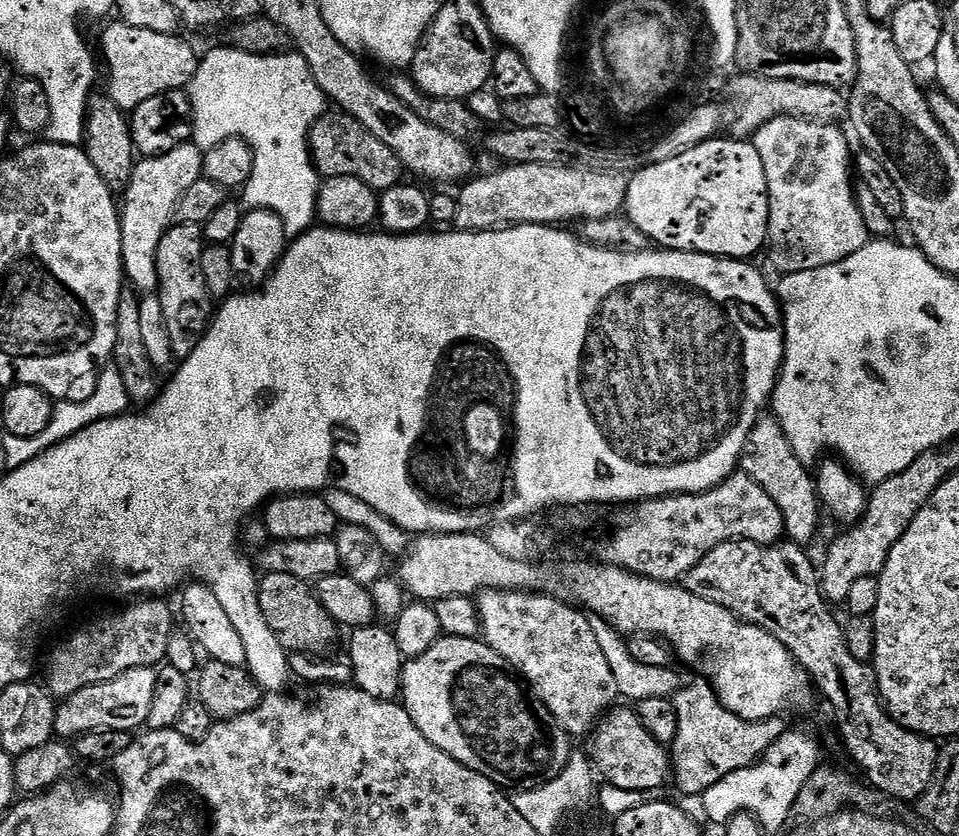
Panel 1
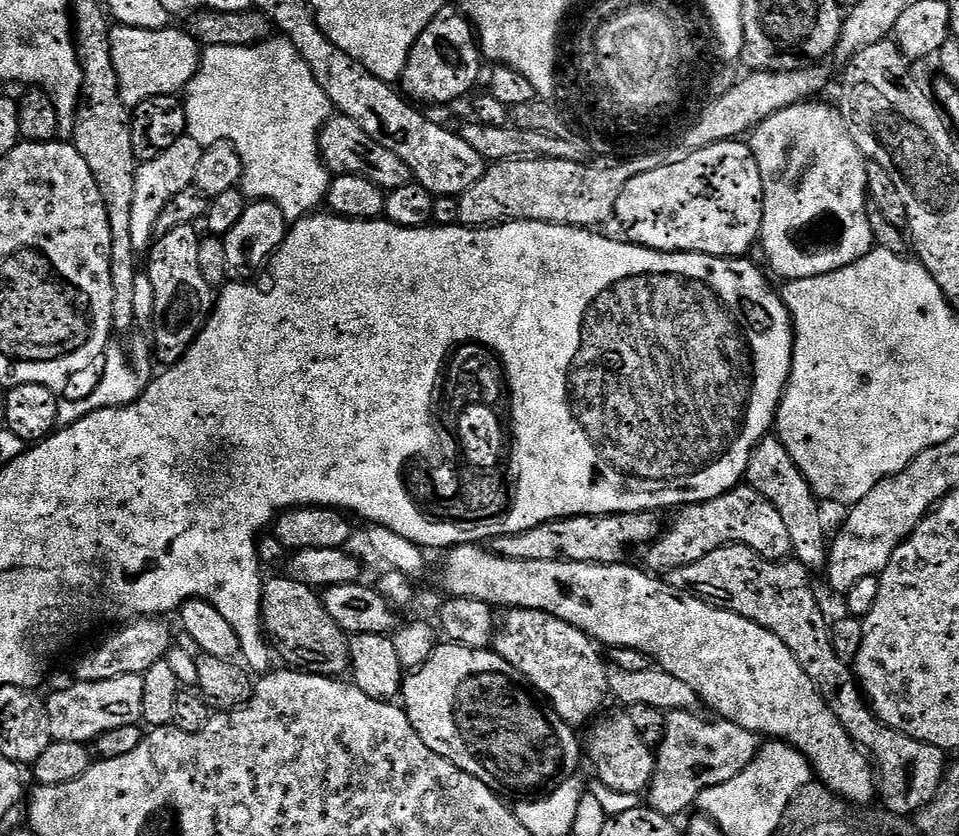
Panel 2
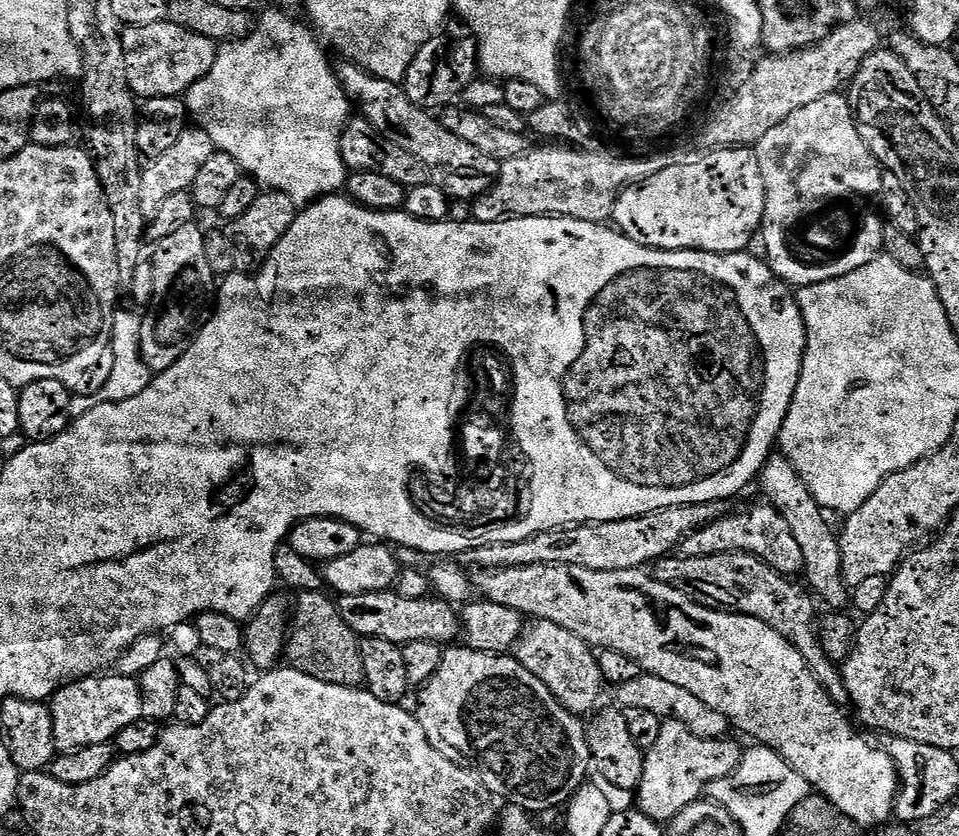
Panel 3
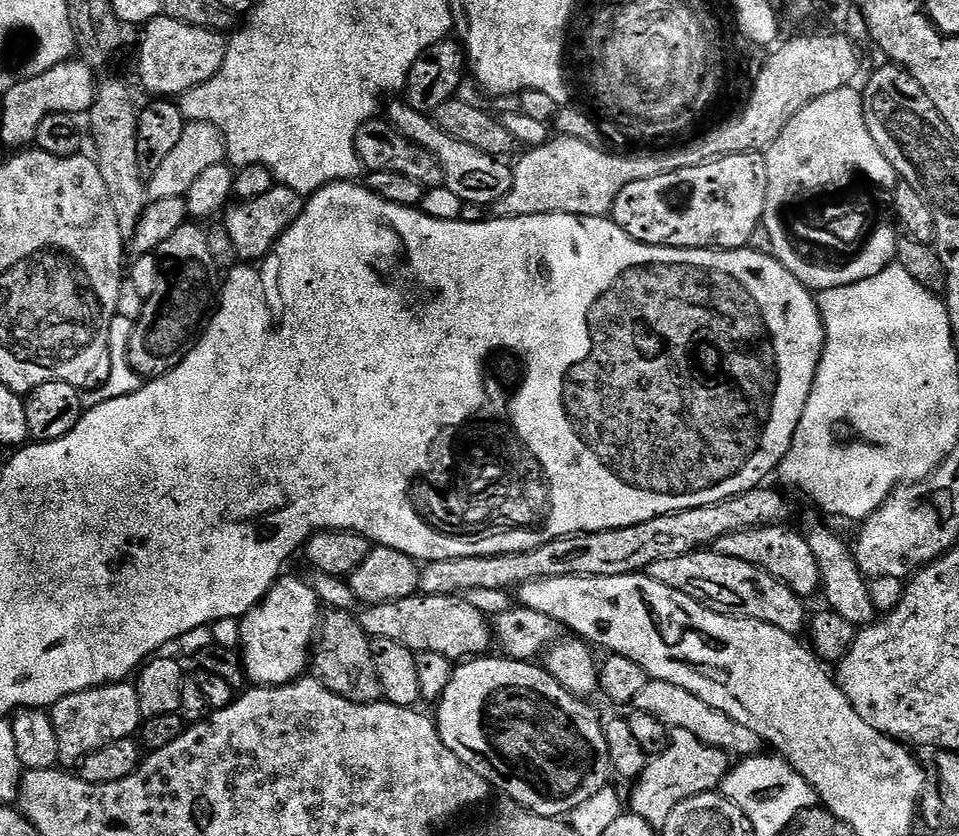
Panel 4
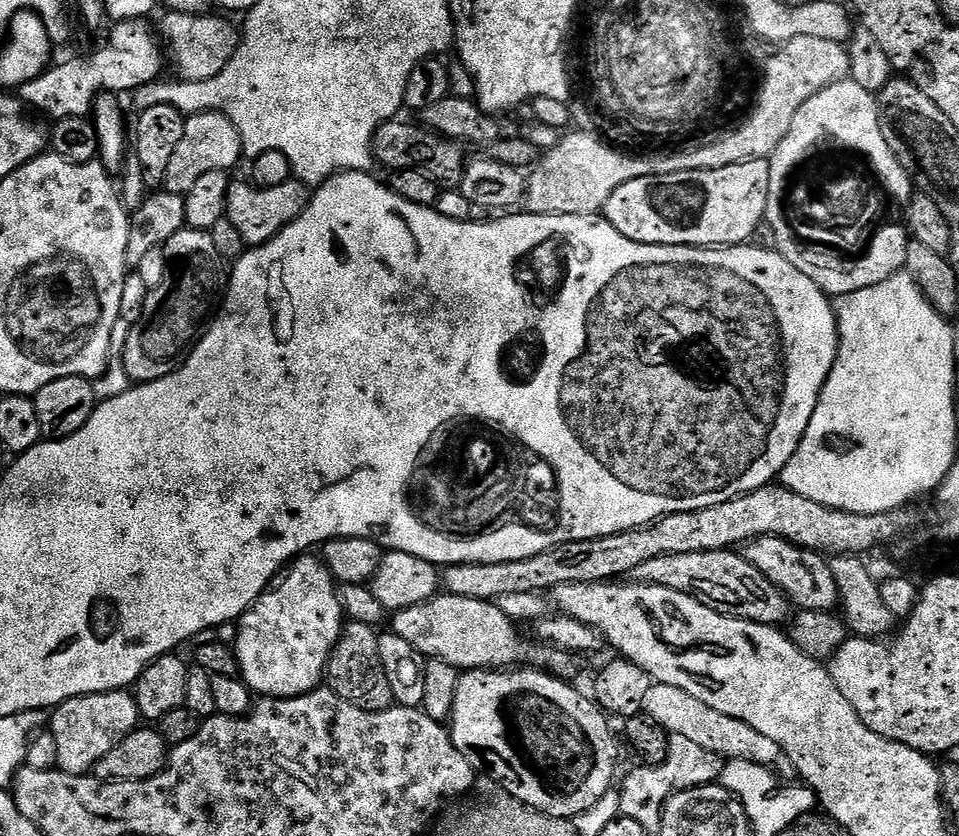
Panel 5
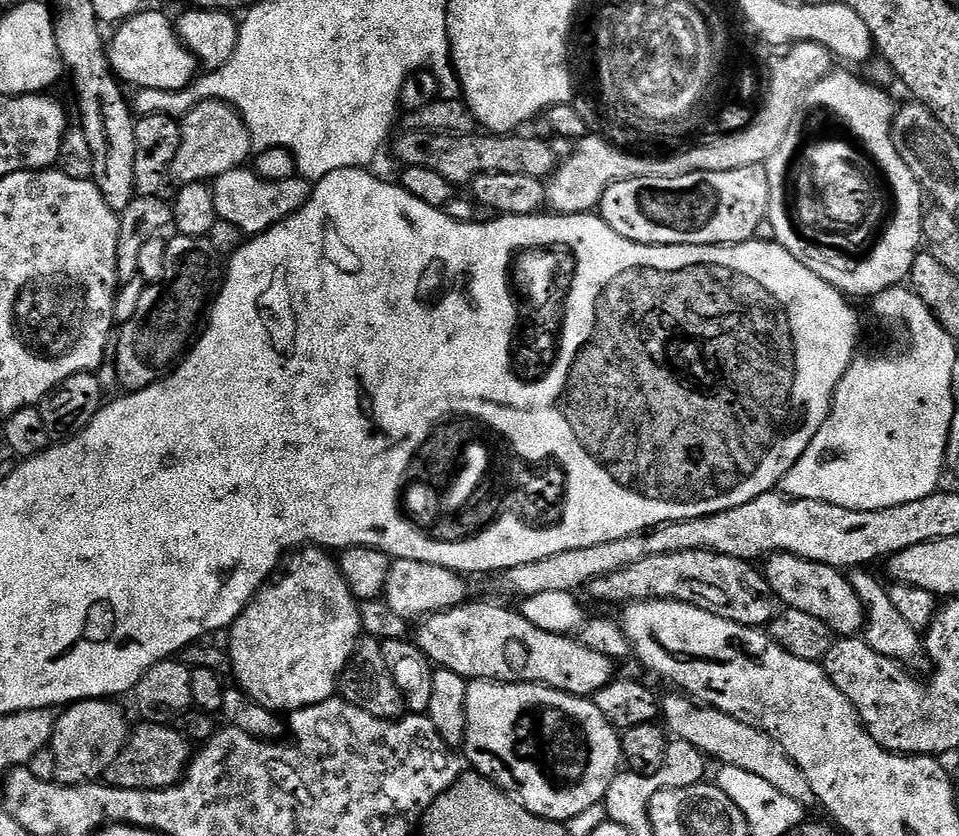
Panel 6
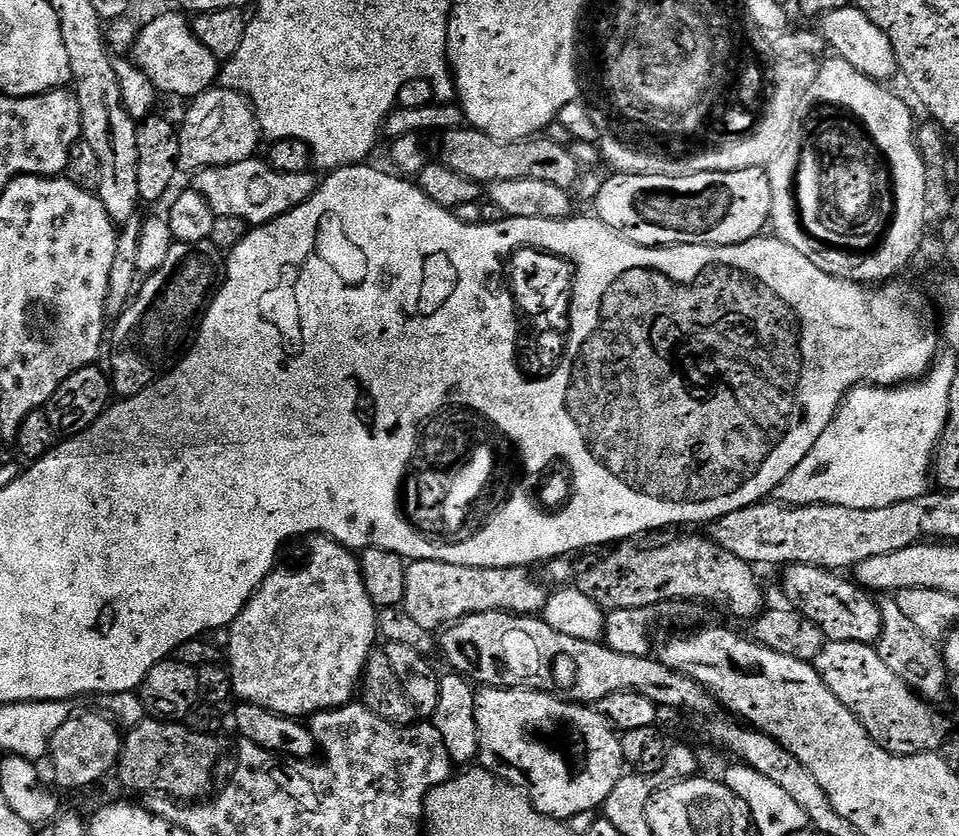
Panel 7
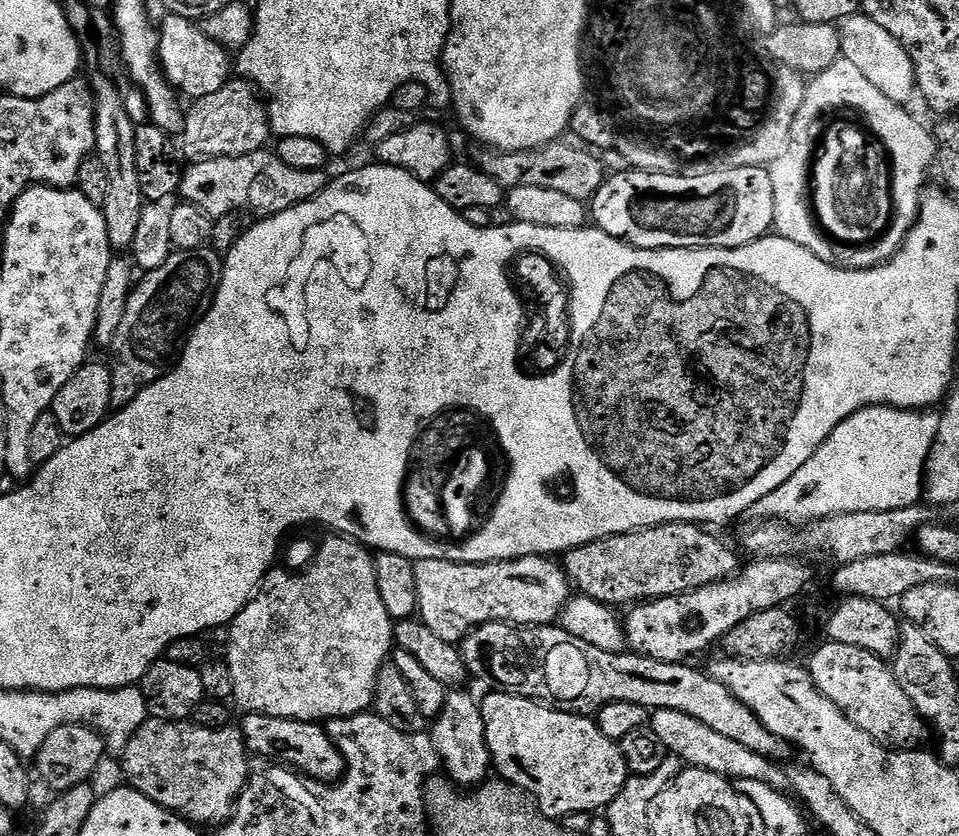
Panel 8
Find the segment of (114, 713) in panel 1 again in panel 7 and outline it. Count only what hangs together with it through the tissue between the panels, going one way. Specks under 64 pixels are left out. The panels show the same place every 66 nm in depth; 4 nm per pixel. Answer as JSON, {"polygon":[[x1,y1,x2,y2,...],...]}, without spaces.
{"polygon":[[84,712,81,716,69,715,68,721,58,726,48,743,47,759,52,760,52,776,60,788,88,788,96,784,108,771,115,769,118,756,112,752,112,735,118,731,117,725,107,715]]}

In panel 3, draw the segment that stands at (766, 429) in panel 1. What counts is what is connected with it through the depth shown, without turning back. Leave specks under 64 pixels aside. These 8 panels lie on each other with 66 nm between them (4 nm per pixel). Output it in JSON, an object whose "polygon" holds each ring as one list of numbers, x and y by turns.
{"polygon":[[773,454,768,457,764,469,760,471,759,484,764,491,763,499,780,511,782,518,790,526,790,534,794,534,794,542,798,542,798,546,802,549,804,559,802,572,805,577,808,575,807,587,811,595,819,603,821,600,822,603,829,604,832,607,829,609,847,609,850,604,850,588,844,582,844,571,840,561,840,541,837,533,828,529,829,517,825,509,821,508,810,494,806,482,802,482,802,478,784,455]]}

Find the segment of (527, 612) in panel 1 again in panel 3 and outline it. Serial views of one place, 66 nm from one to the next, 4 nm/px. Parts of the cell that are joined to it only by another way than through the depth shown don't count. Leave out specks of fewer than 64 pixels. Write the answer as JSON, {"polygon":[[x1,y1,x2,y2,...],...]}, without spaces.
{"polygon":[[537,620,527,625,514,655,526,670,530,670,530,674,547,686,568,712,584,716,595,706,604,687,600,661,593,645,578,638,578,634,572,634,562,626,554,626,554,622]]}

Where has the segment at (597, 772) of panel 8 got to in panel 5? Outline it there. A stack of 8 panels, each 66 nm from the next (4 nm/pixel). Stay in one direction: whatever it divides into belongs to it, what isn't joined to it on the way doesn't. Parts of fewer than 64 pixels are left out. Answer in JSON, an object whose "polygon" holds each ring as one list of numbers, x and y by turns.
{"polygon":[[524,666,519,670,485,670,479,668,473,672,464,672,456,681,452,715,450,717,450,739,452,745,470,762,477,773,503,786,514,798,518,798,527,808,536,812,545,812,548,816,563,816,573,818,594,806,603,795,613,787,612,775,616,772,616,740,612,737,612,728,608,725,609,717,605,715,599,705,592,698,583,696,576,688,571,688,567,679,553,676,543,670,533,670]]}

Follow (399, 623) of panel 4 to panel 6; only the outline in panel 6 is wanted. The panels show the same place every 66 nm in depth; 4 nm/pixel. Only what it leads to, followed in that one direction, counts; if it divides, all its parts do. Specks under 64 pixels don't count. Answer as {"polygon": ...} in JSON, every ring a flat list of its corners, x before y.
{"polygon":[[465,602,456,608,448,608,445,612,434,612,415,625,414,643,436,668,454,670,454,674,469,682,497,680,500,684,545,684,548,688,585,698,592,698,617,675,614,660,592,650,580,638,540,630,534,623,528,622,515,607,512,609,503,608,500,604,472,603]]}

